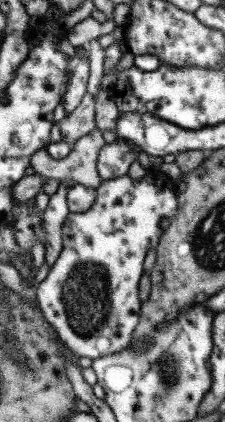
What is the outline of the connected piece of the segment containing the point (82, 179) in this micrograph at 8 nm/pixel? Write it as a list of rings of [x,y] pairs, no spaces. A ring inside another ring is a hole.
[[[97,128],[80,137],[63,159],[53,159],[46,148],[38,149],[30,159],[30,167],[43,177],[71,179],[77,184],[97,188],[105,180],[96,168],[99,152],[105,144],[102,131]]]

